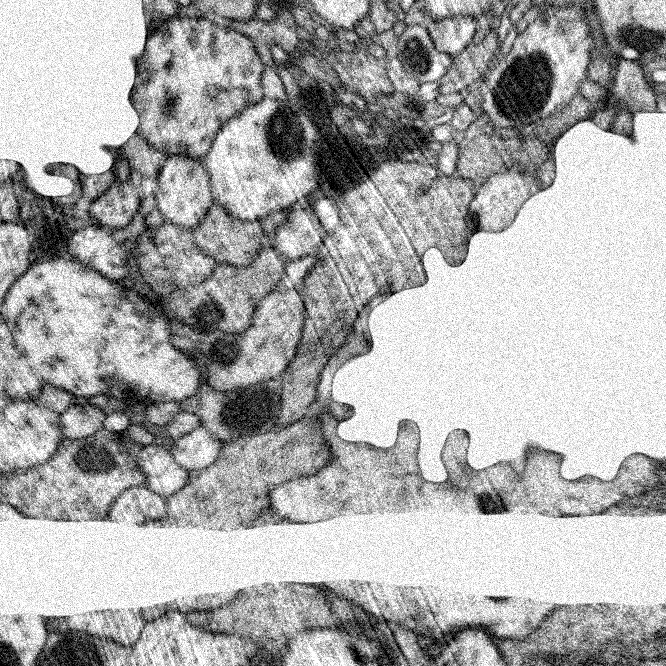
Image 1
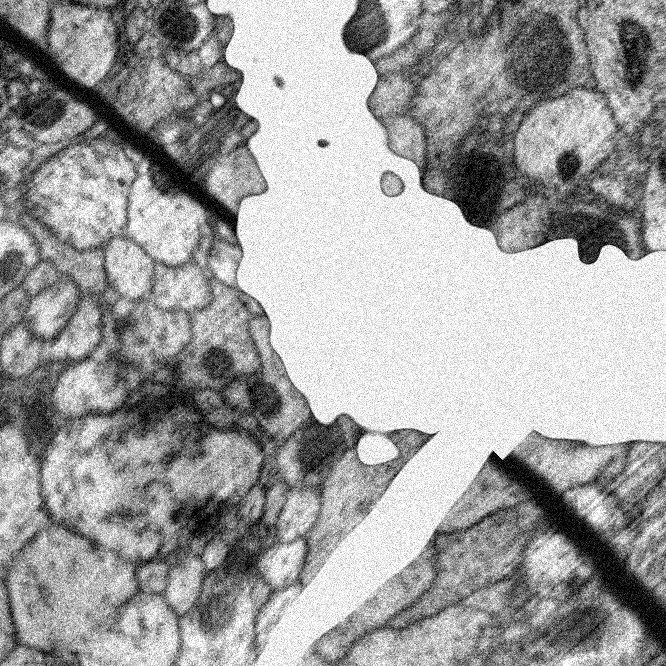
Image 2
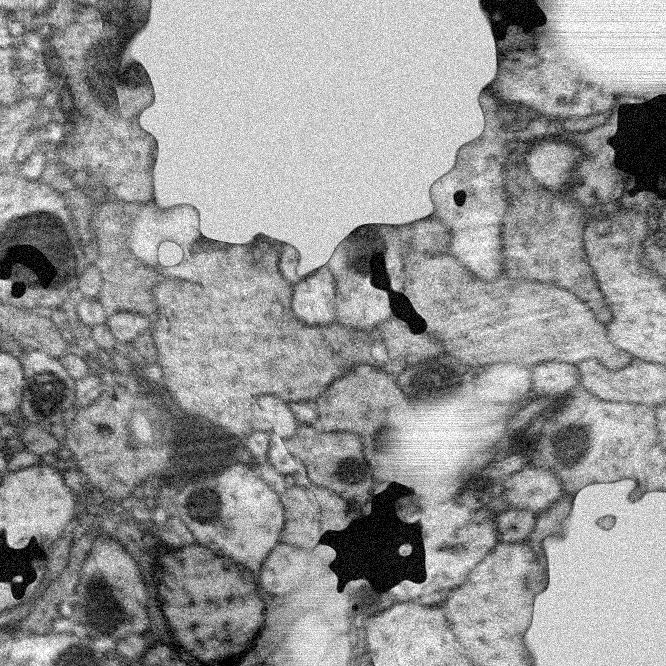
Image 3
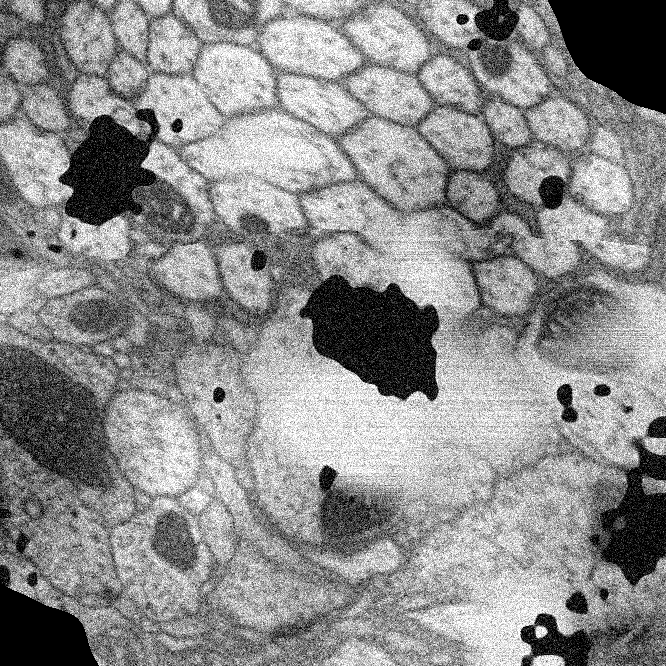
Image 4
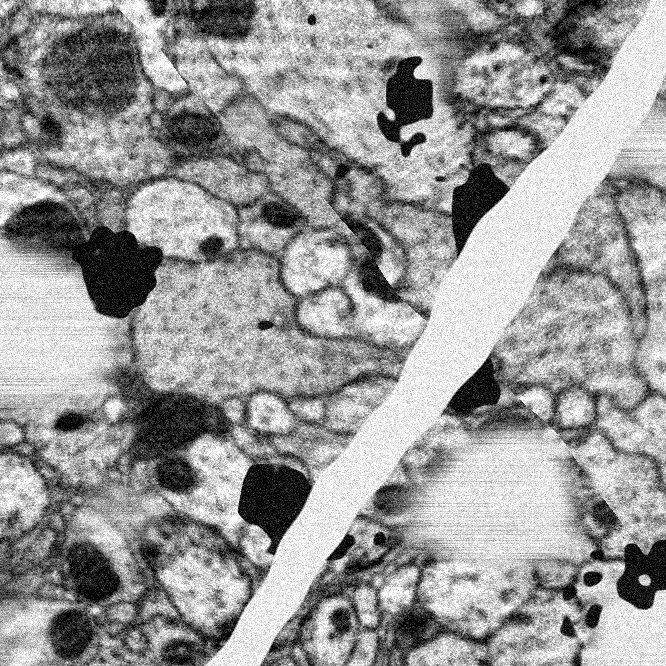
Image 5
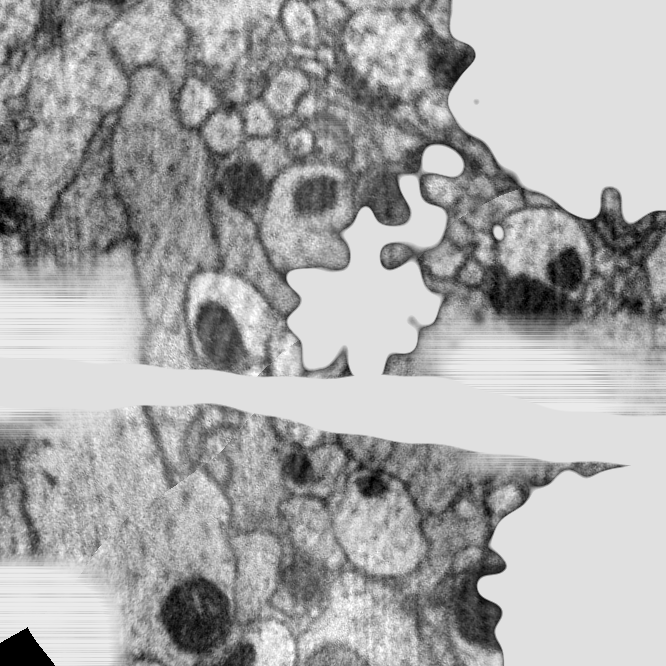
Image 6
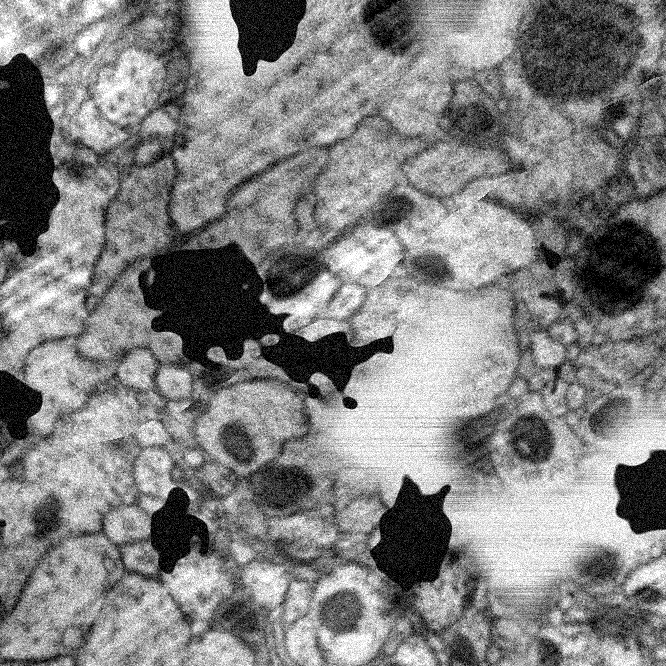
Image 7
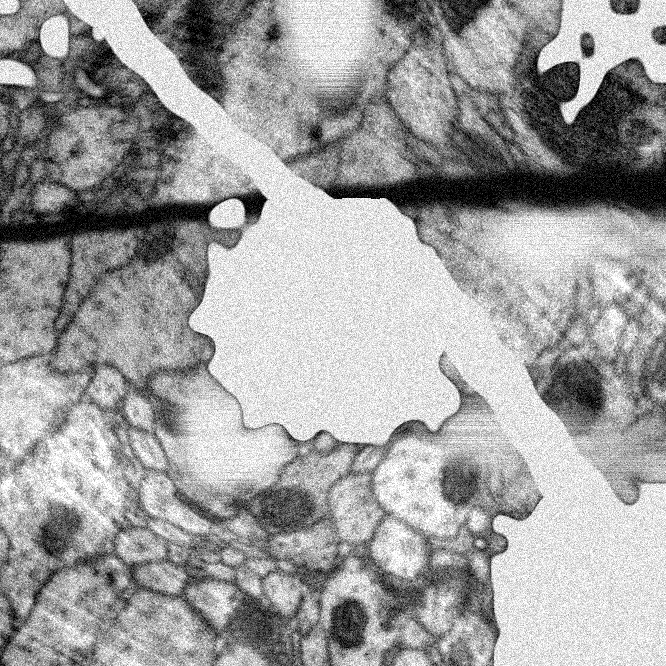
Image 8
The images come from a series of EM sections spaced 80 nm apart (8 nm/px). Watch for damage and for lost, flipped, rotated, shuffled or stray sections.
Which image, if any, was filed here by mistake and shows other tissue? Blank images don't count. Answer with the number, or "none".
4

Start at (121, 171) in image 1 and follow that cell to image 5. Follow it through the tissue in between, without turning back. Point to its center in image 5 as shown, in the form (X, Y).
(366, 600)

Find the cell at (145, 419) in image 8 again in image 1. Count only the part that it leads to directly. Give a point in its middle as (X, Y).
(196, 451)

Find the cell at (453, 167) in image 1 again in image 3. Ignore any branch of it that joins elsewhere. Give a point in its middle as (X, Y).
(122, 327)

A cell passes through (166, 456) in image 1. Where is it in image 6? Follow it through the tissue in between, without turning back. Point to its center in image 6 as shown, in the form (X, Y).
(198, 101)

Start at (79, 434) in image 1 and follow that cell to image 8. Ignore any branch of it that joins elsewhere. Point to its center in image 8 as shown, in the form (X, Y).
(139, 545)

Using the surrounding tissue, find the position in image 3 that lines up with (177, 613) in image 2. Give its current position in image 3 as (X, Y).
(564, 495)

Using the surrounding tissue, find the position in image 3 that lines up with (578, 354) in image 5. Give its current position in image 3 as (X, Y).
(537, 336)

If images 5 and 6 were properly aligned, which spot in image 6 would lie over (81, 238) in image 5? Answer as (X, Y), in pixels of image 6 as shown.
(469, 582)

